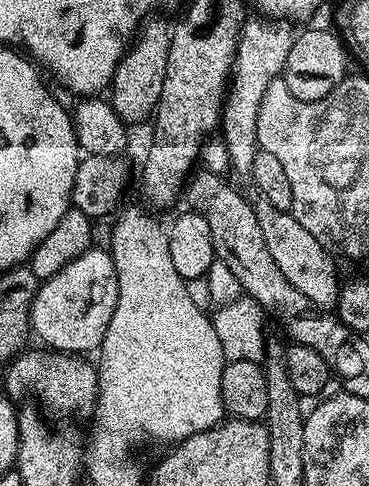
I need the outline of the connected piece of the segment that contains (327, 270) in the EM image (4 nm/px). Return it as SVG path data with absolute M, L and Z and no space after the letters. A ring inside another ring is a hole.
M258 197L253 202L253 211L256 212L259 228L263 231L267 252L271 252L271 260L275 260L279 272L283 272L283 276L316 306L336 307L339 281L337 282L337 266L333 263L334 255L323 244L319 244L319 240L315 240L315 236L311 236L311 232L307 232L307 228L303 228L299 220L295 220L293 213L277 210L271 200Z

